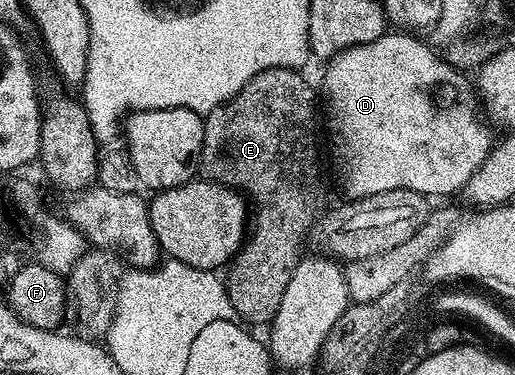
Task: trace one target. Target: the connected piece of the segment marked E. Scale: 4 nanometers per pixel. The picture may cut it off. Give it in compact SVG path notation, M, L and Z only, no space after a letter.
M269 69L259 71L250 79L243 88L238 91L230 101L224 101L219 107L215 107L211 112L204 114L205 130L203 131L203 143L201 144L201 154L197 157L197 169L200 176L207 181L214 181L216 185L226 185L229 189L235 189L238 193L247 198L251 206L252 220L247 225L247 236L243 242L243 248L233 258L228 266L229 277L224 278L225 290L231 299L231 307L235 307L238 318L242 322L250 321L253 325L264 326L272 322L273 316L279 311L279 303L283 299L283 291L287 291L287 283L291 279L291 271L295 271L297 262L303 256L301 244L307 241L310 236L313 222L317 220L322 212L321 206L321 165L317 162L317 129L313 126L313 112L318 112L319 101L313 98L313 89L305 82L304 72L296 69Z

